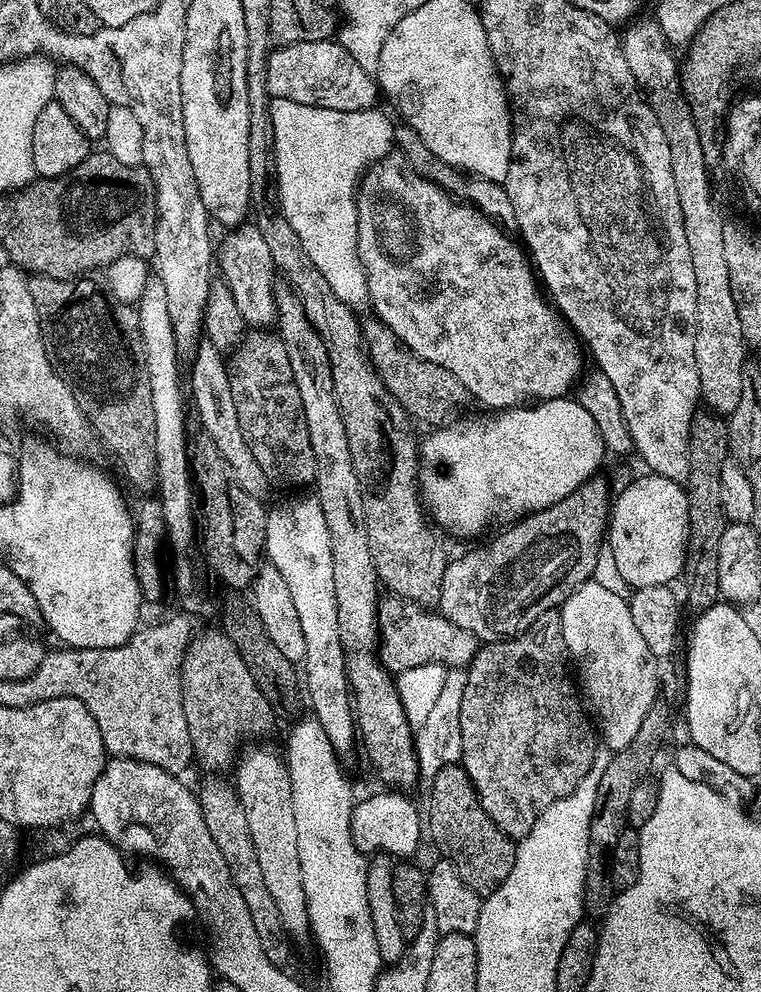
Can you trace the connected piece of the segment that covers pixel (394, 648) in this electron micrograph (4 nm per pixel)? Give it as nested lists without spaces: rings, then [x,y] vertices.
[[[385,595],[377,607],[376,622],[378,659],[392,674],[423,664],[442,664],[445,669],[467,669],[482,646],[470,630],[454,626],[454,622],[440,615],[439,611],[422,610],[420,605],[405,600],[403,596]]]

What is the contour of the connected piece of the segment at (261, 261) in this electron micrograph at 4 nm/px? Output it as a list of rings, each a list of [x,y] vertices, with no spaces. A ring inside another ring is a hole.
[[[245,222],[233,227],[218,244],[218,272],[222,283],[230,290],[238,314],[242,314],[245,325],[256,330],[268,330],[277,323],[276,294],[278,291],[278,273],[274,258],[270,258],[270,246],[258,234],[255,223]]]

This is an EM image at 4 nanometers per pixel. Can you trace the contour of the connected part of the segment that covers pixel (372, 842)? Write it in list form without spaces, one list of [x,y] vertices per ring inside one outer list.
[[[384,790],[368,796],[364,801],[353,803],[350,814],[350,838],[354,846],[365,854],[387,853],[392,858],[412,858],[420,848],[420,828],[422,832],[422,812],[412,805],[412,800],[400,790]]]

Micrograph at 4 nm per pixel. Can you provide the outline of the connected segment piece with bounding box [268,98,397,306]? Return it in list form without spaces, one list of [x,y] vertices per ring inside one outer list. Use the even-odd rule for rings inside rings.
[[[278,98],[269,103],[270,122],[274,134],[272,153],[276,163],[276,198],[281,214],[290,222],[291,229],[302,242],[306,258],[314,262],[322,278],[330,282],[330,290],[338,294],[344,304],[357,306],[367,305],[368,279],[362,262],[356,253],[358,246],[358,206],[356,190],[369,167],[377,160],[384,159],[393,149],[397,125],[392,124],[393,117],[376,108],[367,108],[365,112],[347,112],[330,110],[318,106],[306,106]]]

